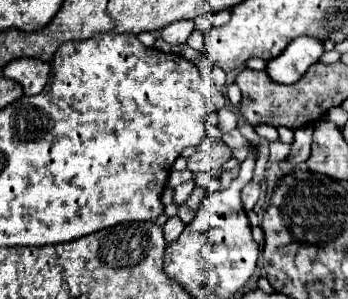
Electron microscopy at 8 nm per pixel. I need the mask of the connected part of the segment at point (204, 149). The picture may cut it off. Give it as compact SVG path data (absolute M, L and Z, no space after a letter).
M204 136L204 140L198 144L198 150L188 158L188 170L192 174L222 174L222 164L230 160L230 148L222 140L214 140L210 136Z

